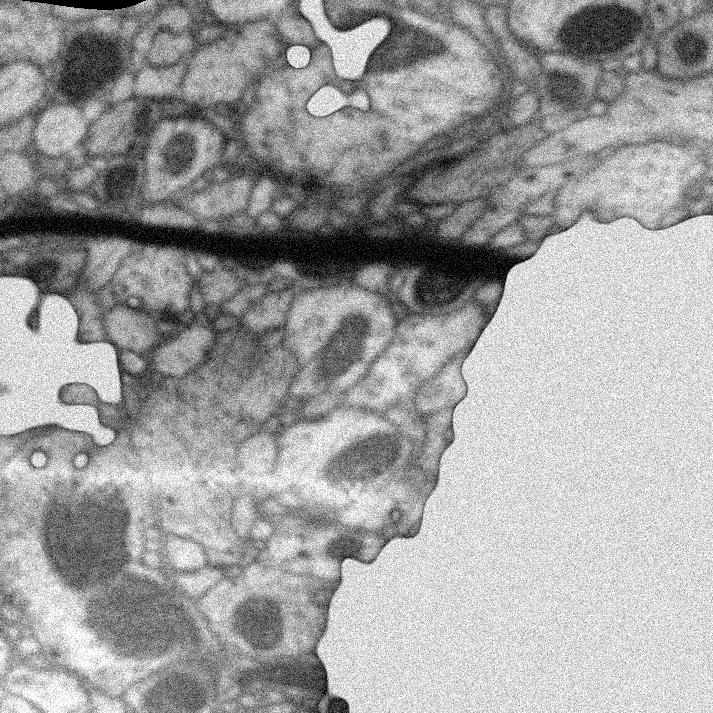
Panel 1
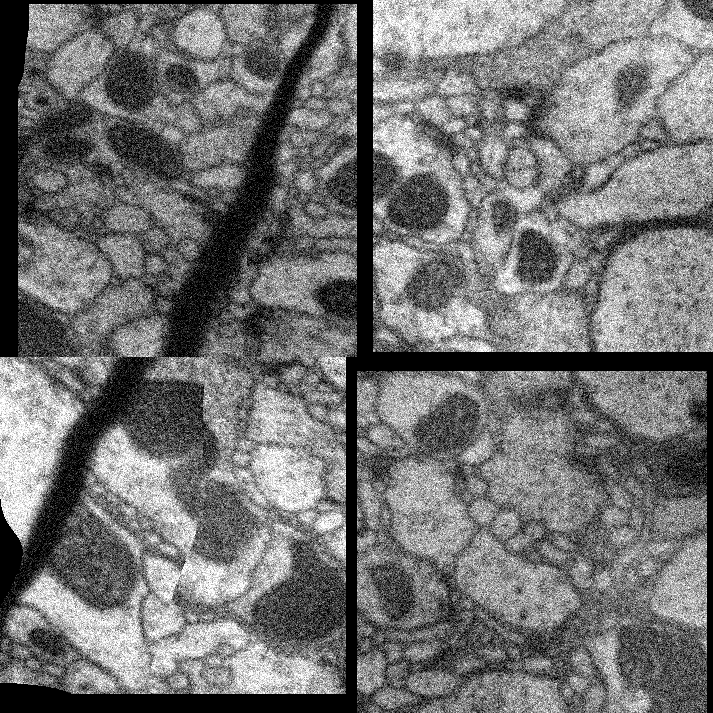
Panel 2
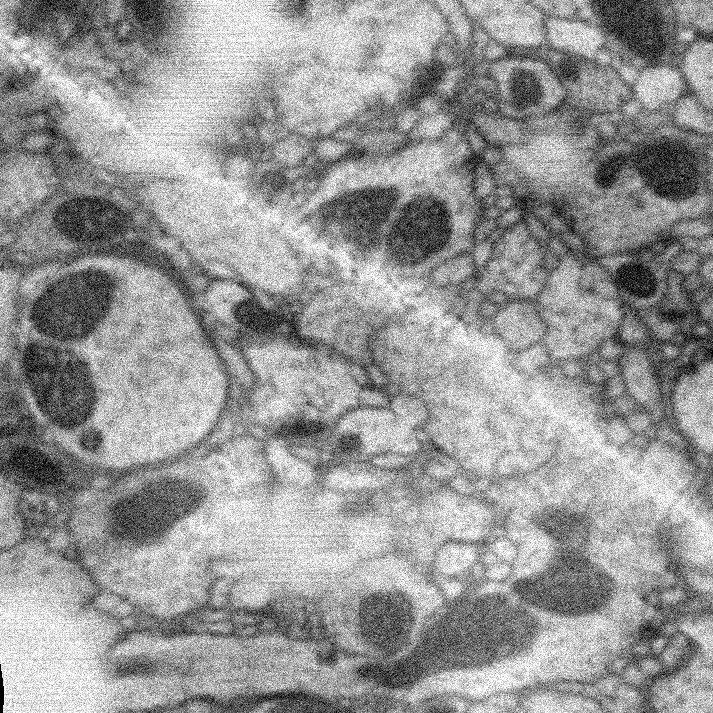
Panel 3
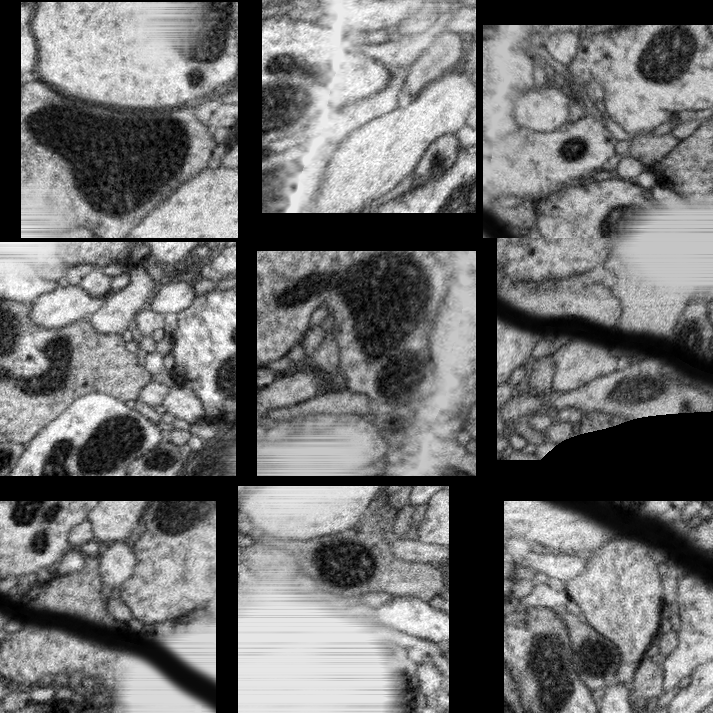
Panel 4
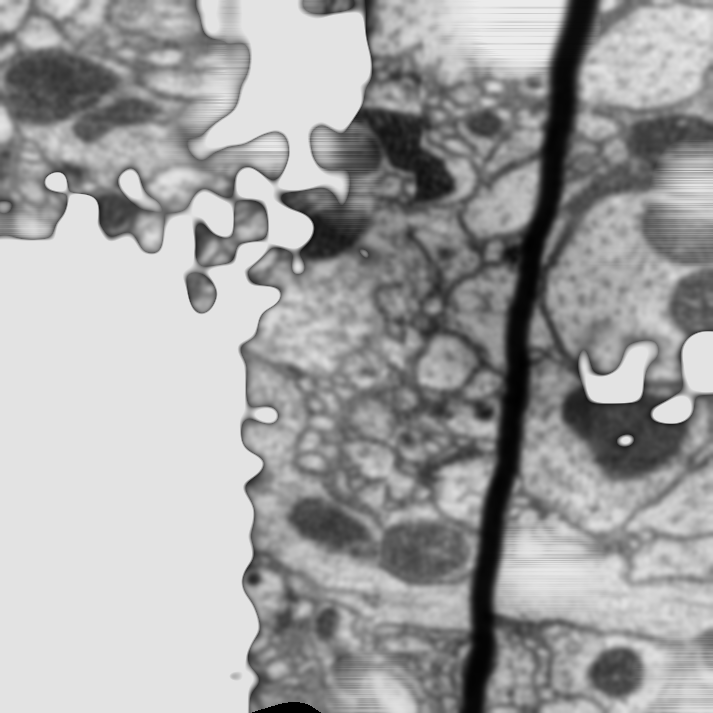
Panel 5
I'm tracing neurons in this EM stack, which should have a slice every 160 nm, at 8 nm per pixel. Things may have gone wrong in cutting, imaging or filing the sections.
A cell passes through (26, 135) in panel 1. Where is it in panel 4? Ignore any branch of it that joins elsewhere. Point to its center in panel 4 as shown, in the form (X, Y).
(11, 278)

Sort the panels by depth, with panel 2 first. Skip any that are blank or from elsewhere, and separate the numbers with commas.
2, 1, 3, 5, 4

